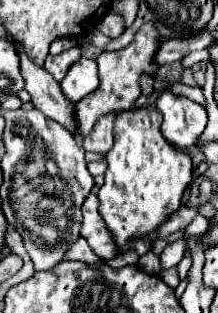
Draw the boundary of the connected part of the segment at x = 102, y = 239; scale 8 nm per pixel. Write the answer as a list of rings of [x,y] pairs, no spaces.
[[[89,194],[85,198],[87,202],[83,204],[83,220],[81,220],[81,236],[87,238],[89,246],[95,250],[97,256],[101,258],[115,258],[117,250],[113,244],[111,234],[105,228],[103,218],[97,212],[97,194]]]

